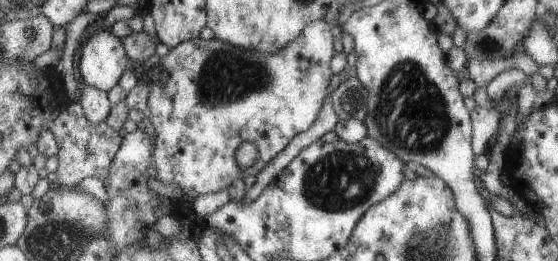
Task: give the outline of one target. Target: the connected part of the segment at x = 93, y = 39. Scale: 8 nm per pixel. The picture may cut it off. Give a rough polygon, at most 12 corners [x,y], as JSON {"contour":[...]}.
{"contour":[[96,29],[77,46],[80,78],[106,92],[128,62],[123,43]]}

